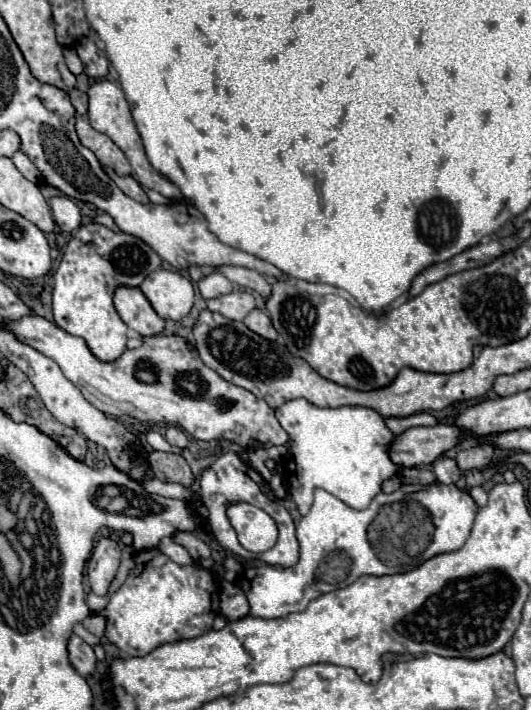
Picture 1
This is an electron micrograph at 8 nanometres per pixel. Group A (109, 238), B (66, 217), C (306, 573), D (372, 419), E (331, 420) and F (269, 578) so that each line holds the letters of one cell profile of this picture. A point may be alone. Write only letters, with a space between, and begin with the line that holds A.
A
B
C F
D E

